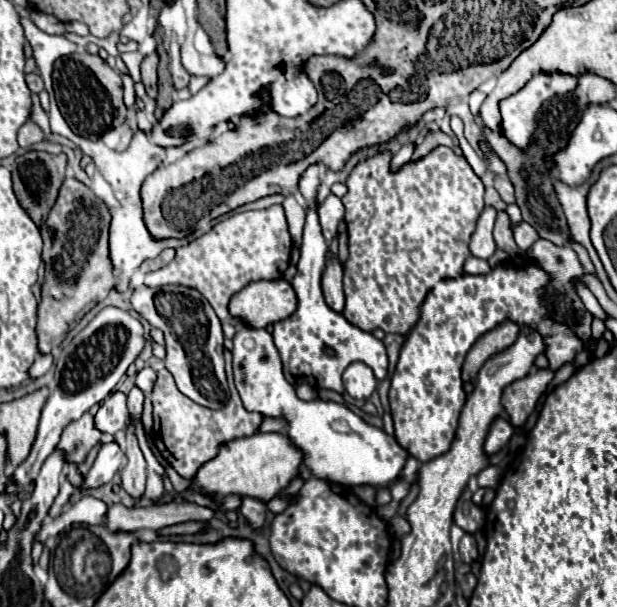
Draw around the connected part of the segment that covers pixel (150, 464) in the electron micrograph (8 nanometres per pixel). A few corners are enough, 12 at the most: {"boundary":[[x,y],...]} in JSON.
{"boundary":[[141,420],[135,434],[147,459],[147,499],[157,503],[165,469],[151,453]]}

